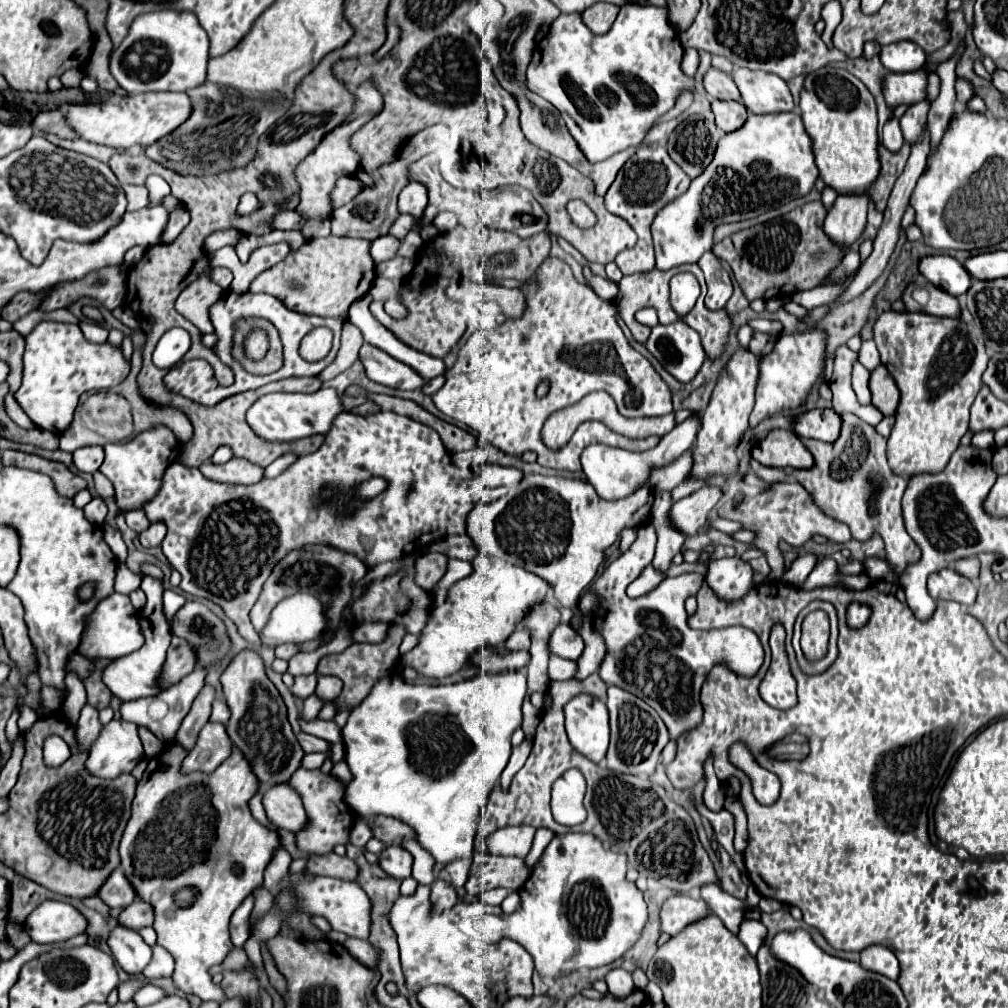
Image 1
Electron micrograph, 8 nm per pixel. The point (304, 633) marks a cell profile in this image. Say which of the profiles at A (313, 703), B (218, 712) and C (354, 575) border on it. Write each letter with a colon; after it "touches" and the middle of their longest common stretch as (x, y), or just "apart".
A: apart
B: apart
C: touches (292, 595)

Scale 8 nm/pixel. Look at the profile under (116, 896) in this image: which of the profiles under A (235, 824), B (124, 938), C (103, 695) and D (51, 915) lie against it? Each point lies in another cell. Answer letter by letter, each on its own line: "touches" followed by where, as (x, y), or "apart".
A: touches (129, 881)
B: apart
C: apart
D: apart

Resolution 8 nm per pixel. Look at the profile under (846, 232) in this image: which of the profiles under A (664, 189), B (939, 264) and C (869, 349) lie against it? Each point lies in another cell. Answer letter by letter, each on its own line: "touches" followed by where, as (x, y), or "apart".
A: apart
B: apart
C: apart

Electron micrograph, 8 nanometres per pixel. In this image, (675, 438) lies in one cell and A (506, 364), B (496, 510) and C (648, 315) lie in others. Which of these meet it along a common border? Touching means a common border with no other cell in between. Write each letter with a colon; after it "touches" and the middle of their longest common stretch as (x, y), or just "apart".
A: touches (614, 446)
B: touches (614, 499)
C: apart

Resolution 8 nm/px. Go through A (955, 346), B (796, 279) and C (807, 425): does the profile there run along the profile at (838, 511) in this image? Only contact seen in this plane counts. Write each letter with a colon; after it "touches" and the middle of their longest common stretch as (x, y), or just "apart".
A: touches (889, 466)
B: apart
C: touches (828, 442)

